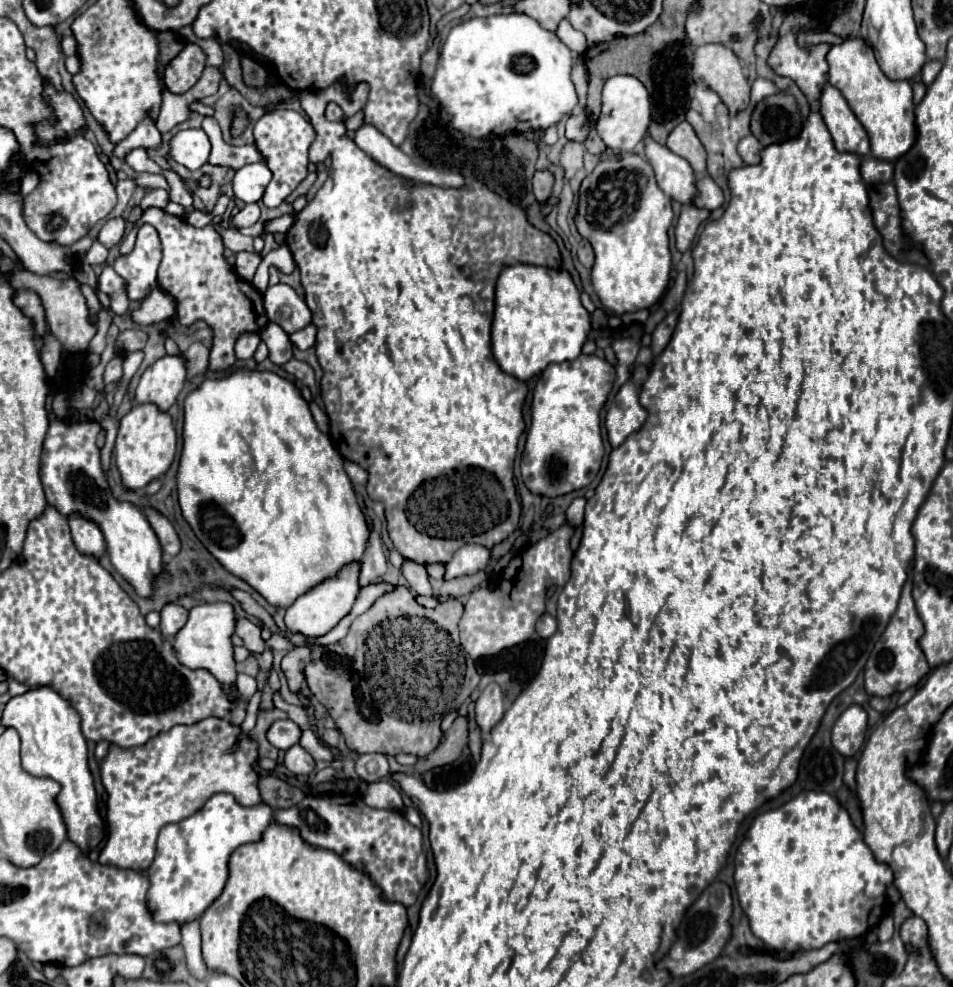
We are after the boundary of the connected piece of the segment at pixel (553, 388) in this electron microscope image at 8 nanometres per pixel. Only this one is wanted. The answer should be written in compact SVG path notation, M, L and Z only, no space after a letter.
M580 355L576 361L552 363L544 369L534 387L532 423L520 467L532 493L558 497L592 483L604 457L600 409L612 391L614 379L614 367L596 355Z

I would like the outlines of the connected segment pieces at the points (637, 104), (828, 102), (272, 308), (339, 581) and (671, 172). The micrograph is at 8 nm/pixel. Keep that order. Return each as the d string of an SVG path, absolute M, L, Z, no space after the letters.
M632 75L610 77L602 91L602 115L600 115L600 123L596 125L596 131L606 143L606 147L614 151L622 151L622 153L632 151L648 131L650 117L652 117L650 107L652 103L648 97L648 89L640 79Z
M826 85L820 95L820 115L840 153L854 153L858 157L870 153L870 141L862 123L856 119L842 93L832 85Z
M270 285L264 293L264 309L272 323L278 323L288 335L304 329L312 321L312 313L302 297L286 285Z
M350 563L334 579L326 579L318 587L314 587L312 591L298 597L286 609L286 615L284 615L286 629L290 633L300 633L308 639L314 639L314 637L320 637L320 635L328 633L332 627L336 627L338 621L352 609L352 605L358 597L358 571L360 571L360 565Z
M646 135L646 157L654 167L660 189L670 199L682 205L692 205L696 197L696 175L688 161L652 141L650 135Z

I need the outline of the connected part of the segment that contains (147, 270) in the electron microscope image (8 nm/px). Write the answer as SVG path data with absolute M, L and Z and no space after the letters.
M152 225L140 227L134 249L114 261L114 269L124 277L124 291L130 301L140 303L156 285L156 269L162 259L162 245Z

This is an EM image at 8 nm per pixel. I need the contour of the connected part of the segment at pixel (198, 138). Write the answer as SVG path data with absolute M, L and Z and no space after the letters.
M186 129L172 139L170 155L176 163L184 165L190 171L196 171L208 163L210 147L210 139L202 129Z

